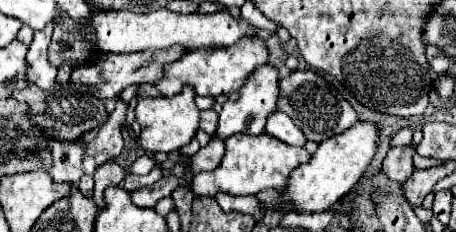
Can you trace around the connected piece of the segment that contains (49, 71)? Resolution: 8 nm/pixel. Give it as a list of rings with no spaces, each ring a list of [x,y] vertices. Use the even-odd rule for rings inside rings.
[[[53,26],[35,32],[35,38],[27,52],[27,74],[25,74],[27,82],[41,90],[53,88],[57,76],[57,68],[53,68],[53,64],[47,58],[51,34],[53,34]]]

